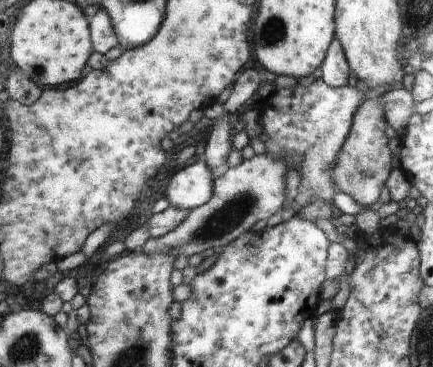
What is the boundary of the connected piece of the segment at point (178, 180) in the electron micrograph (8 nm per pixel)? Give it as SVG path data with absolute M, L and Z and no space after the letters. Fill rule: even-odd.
M203 159L186 166L171 177L166 197L170 206L191 211L206 205L214 197L213 174Z

